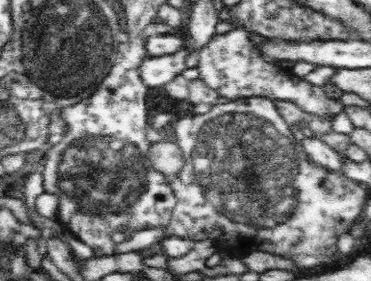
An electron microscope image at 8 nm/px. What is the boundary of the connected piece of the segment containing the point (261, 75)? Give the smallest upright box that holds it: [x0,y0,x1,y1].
[197,28,343,118]

